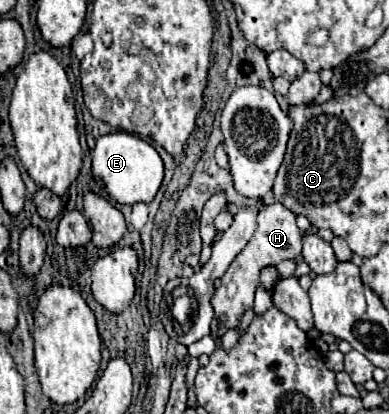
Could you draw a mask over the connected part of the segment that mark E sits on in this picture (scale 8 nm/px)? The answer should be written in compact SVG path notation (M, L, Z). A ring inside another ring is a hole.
M115 132L97 138L95 150L91 150L93 158L93 178L101 178L105 190L119 204L137 204L151 202L163 182L163 162L157 150L129 132Z

